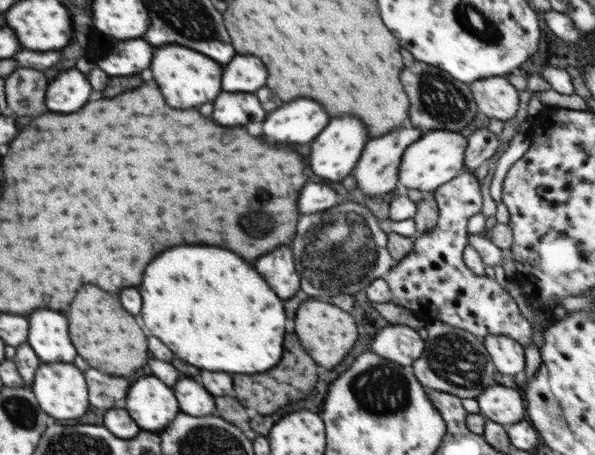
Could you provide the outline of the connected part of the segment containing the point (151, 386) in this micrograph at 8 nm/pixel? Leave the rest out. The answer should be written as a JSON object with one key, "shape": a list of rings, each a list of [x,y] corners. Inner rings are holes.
{"shape":[[[140,378],[132,384],[126,398],[126,408],[142,430],[158,433],[164,430],[180,412],[174,392],[158,378]]]}

